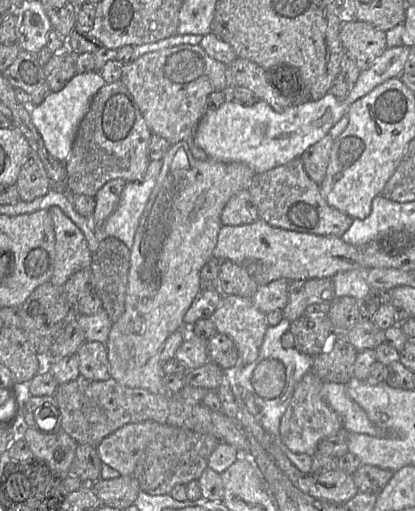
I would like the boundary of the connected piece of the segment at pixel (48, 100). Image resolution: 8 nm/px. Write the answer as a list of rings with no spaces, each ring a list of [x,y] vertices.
[[[98,71],[77,74],[61,91],[50,93],[40,105],[29,107],[32,123],[41,135],[47,151],[56,160],[64,163],[68,159],[79,124],[91,100],[105,83]]]

